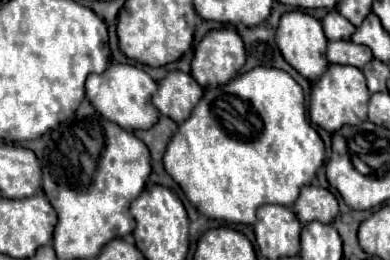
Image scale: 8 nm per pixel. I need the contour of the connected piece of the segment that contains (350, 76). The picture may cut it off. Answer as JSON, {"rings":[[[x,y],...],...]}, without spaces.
{"rings":[[[331,64],[327,68],[327,72],[317,82],[313,82],[311,102],[309,102],[309,118],[313,124],[317,124],[319,128],[323,128],[327,132],[337,132],[345,124],[349,124],[349,126],[361,124],[363,120],[367,120],[369,96],[371,94],[367,90],[365,76],[359,68]]]}

